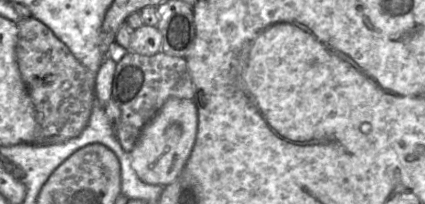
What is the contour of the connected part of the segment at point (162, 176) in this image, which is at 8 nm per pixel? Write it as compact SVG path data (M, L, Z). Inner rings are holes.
M171 97L143 127L130 152L131 165L137 176L147 184L163 188L174 182L184 169L192 152L198 129L198 112L195 101Z

